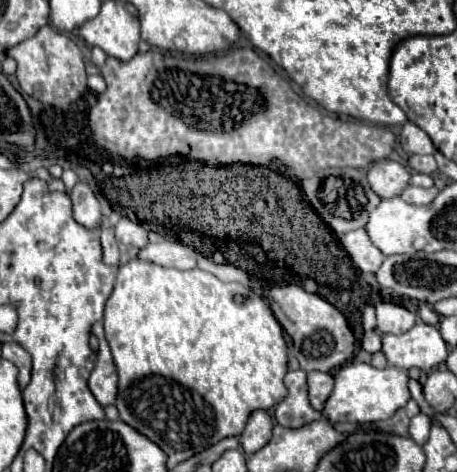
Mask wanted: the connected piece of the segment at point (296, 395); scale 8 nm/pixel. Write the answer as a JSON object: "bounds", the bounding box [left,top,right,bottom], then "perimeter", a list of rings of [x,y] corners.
{"bounds":[275,369,321,429],"perimeter":[[[301,369],[289,371],[285,375],[285,387],[287,387],[287,397],[279,401],[275,407],[275,419],[279,425],[299,429],[311,421],[321,419],[321,413],[309,405],[305,371]]]}

